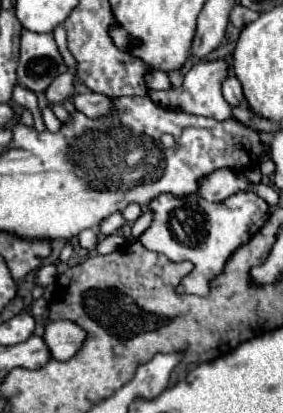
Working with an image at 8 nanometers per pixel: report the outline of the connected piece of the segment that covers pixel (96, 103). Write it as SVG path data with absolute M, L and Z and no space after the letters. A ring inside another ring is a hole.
M78 93L72 97L72 103L76 107L76 111L84 113L86 117L100 117L100 113L108 113L108 109L112 109L112 99L104 97L100 93Z

